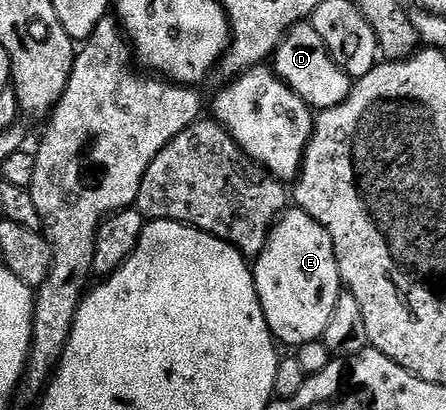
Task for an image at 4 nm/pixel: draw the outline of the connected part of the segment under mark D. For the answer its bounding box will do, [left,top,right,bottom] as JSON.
[271,23,353,111]

